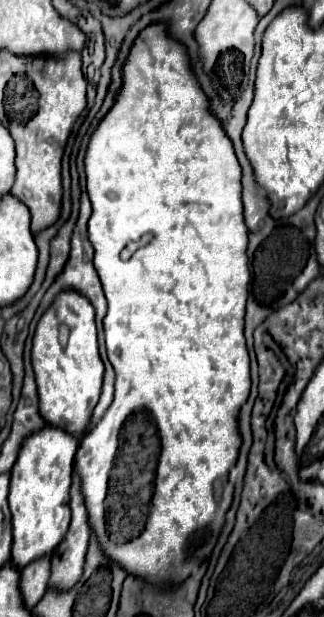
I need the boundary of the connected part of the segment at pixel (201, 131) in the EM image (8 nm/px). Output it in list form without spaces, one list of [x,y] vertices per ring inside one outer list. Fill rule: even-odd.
[[[162,23],[148,25],[134,39],[134,45],[128,53],[128,59],[122,65],[122,87],[116,95],[114,105],[104,115],[104,119],[98,123],[96,131],[92,133],[92,137],[88,141],[86,155],[84,155],[84,167],[86,167],[86,189],[88,189],[88,197],[90,197],[90,203],[92,203],[92,217],[88,221],[88,235],[90,235],[90,241],[92,241],[94,251],[96,251],[94,267],[100,275],[104,295],[108,299],[108,313],[104,317],[104,333],[106,333],[108,359],[110,359],[110,363],[116,371],[114,401],[112,401],[110,409],[106,411],[106,415],[100,419],[100,423],[80,441],[78,451],[76,451],[76,459],[74,459],[76,471],[82,477],[82,493],[84,493],[88,515],[90,515],[90,527],[96,531],[96,535],[102,543],[104,555],[110,561],[122,563],[122,567],[132,575],[134,575],[134,571],[138,571],[138,575],[146,575],[146,579],[170,579],[170,575],[190,575],[190,571],[198,569],[204,555],[212,553],[216,539],[222,531],[226,511],[230,509],[230,503],[232,503],[232,485],[228,483],[228,473],[234,467],[236,457],[238,457],[238,449],[240,449],[236,415],[240,411],[240,405],[248,399],[248,393],[250,393],[250,357],[248,357],[248,349],[246,349],[246,341],[244,341],[244,305],[246,305],[246,295],[248,295],[246,289],[248,289],[248,283],[250,283],[250,271],[248,271],[248,257],[246,257],[248,227],[246,227],[244,215],[242,215],[242,185],[240,185],[242,167],[236,159],[232,141],[226,135],[222,123],[210,113],[210,101],[204,95],[204,91],[200,89],[196,75],[192,73],[186,47],[182,43],[178,43],[176,39],[168,37],[166,25],[162,25]],[[144,233],[152,233],[154,237],[148,245],[140,247],[135,253],[136,244],[128,245],[128,243],[138,241]],[[120,251],[122,251],[122,259],[128,259],[128,261],[120,259]],[[140,419],[150,419],[150,423],[156,423],[156,431],[158,431],[158,437],[160,437],[160,449],[162,451],[160,451],[160,459],[158,459],[158,467],[156,467],[154,495],[152,495],[152,505],[150,505],[150,513],[148,513],[144,531],[138,537],[124,541],[124,539],[114,539],[114,537],[108,535],[104,499],[106,499],[106,493],[108,493],[112,463],[116,459],[116,451],[118,451],[118,445],[120,445],[120,431],[122,431],[124,423],[140,423]],[[216,483],[220,483],[220,497],[216,497],[216,489],[214,489]]]

